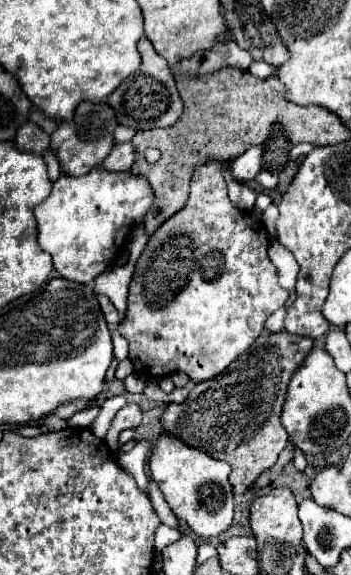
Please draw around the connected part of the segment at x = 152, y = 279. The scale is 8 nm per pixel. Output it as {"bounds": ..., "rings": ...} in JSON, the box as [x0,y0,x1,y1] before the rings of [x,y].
{"bounds":[119,162,289,382],"rings":[[[213,162],[213,164],[205,164],[193,173],[193,178],[190,184],[189,202],[187,206],[171,216],[147,242],[145,250],[141,252],[137,264],[135,264],[135,272],[129,284],[129,298],[127,298],[127,312],[125,318],[119,324],[119,334],[129,342],[129,360],[133,362],[135,374],[139,376],[151,376],[151,378],[165,378],[169,374],[175,372],[185,372],[193,382],[203,382],[209,380],[217,374],[221,374],[241,352],[245,352],[245,348],[249,348],[255,338],[263,332],[263,322],[267,320],[267,316],[271,316],[275,310],[279,310],[285,300],[289,298],[289,292],[283,290],[277,284],[277,270],[271,264],[269,256],[267,256],[267,246],[269,246],[269,236],[267,230],[263,228],[263,222],[259,220],[259,216],[255,212],[245,212],[239,210],[231,204],[229,196],[227,196],[227,184],[225,184],[225,172],[221,162]]]}

